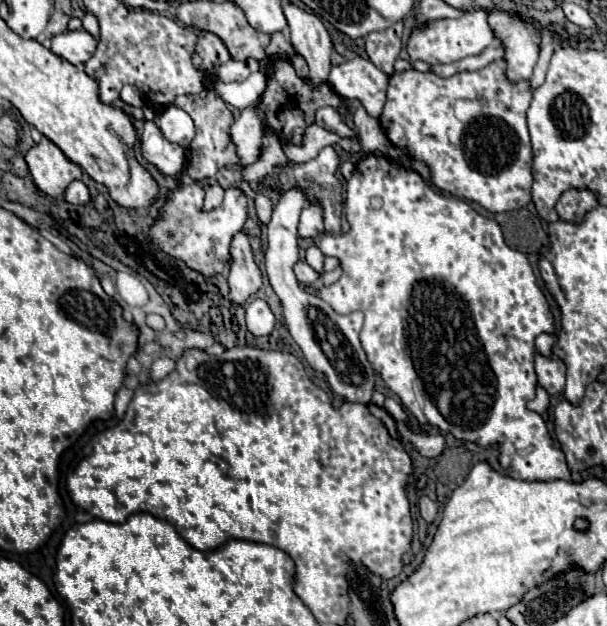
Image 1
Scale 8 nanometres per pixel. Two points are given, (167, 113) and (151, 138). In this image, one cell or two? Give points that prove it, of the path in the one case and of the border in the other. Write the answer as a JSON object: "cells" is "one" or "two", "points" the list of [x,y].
{"cells":"two","points":[[154,121],[169,142],[174,142],[187,149]]}

